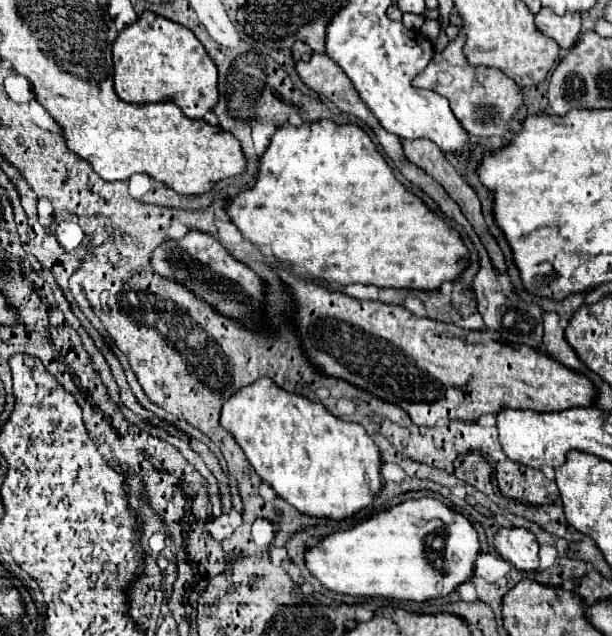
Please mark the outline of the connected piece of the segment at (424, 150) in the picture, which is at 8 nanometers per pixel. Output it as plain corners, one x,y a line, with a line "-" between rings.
400,139
400,145
404,149
404,155
416,163
420,169
424,169
434,181
438,181
446,193
460,205
466,219
472,223
476,231
486,231
480,201
472,187
468,187
458,171
446,161
444,153
438,149
438,145
430,143
428,139

